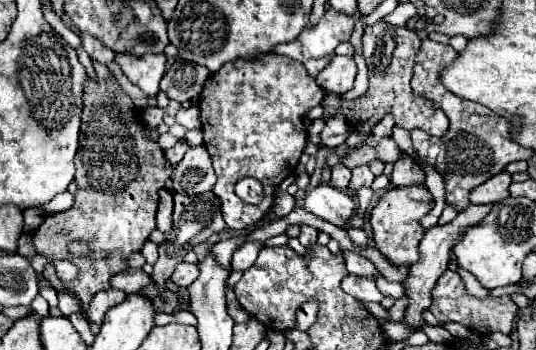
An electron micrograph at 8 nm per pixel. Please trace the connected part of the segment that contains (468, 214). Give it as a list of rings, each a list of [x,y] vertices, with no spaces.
[[[487,204],[487,206],[469,206],[469,208],[463,210],[453,222],[449,222],[449,224],[445,224],[445,226],[435,226],[435,228],[431,228],[431,230],[425,234],[425,238],[423,238],[421,244],[419,244],[419,260],[417,260],[417,264],[413,264],[413,266],[409,268],[409,276],[407,276],[407,280],[403,282],[405,296],[407,296],[407,300],[409,300],[409,306],[407,306],[407,312],[405,312],[403,322],[405,322],[409,328],[421,330],[421,328],[427,324],[427,322],[423,320],[423,312],[425,312],[425,310],[429,308],[429,304],[431,304],[431,290],[435,288],[439,276],[447,270],[447,262],[449,262],[449,258],[451,258],[449,254],[451,254],[453,244],[459,240],[461,232],[463,232],[467,226],[479,224],[491,208],[493,208],[493,206],[489,206],[489,204]]]

